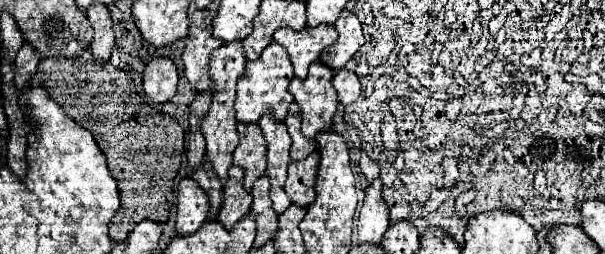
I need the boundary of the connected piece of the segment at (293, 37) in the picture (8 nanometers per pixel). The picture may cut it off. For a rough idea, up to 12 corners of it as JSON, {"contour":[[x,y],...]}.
{"contour":[[331,24],[279,28],[273,38],[287,48],[295,76],[337,40]]}

